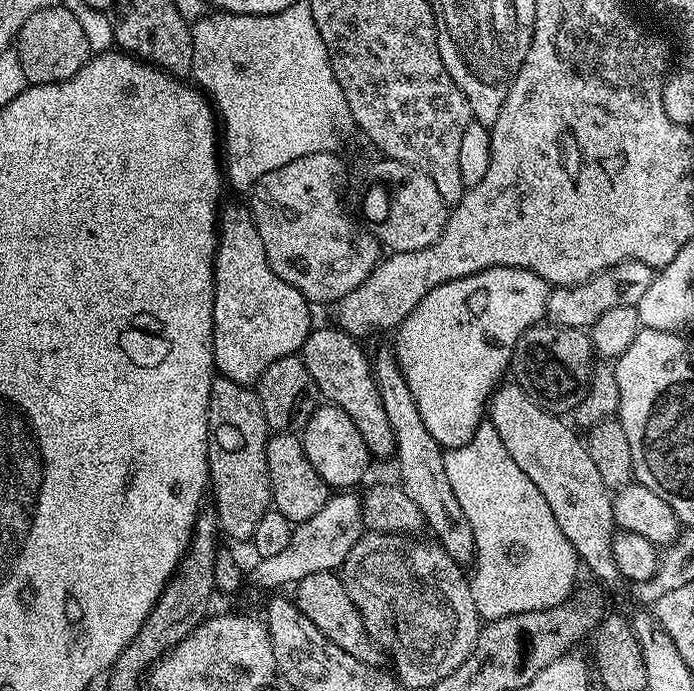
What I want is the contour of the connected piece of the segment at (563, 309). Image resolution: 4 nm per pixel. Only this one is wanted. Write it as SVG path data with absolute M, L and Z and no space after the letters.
M624 260L621 264L594 274L581 284L553 287L548 294L547 323L558 328L591 329L592 324L606 314L606 310L614 310L614 306L636 305L642 294L646 294L653 275L653 268L640 260Z

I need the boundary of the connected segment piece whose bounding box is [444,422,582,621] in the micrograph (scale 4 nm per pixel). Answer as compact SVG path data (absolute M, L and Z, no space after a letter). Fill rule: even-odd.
M482 422L466 446L445 451L444 461L446 478L450 478L454 495L466 510L466 518L470 518L470 530L474 530L476 558L470 583L474 606L481 617L485 621L497 620L510 614L544 612L565 603L573 595L576 571L581 571L582 561L570 538L554 522L542 490L518 470L514 458L502 446L498 430L491 422ZM516 520L532 520L522 530L526 544L518 550L510 542Z

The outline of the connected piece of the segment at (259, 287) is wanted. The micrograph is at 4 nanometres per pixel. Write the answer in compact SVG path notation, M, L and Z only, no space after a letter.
M240 204L223 205L222 211L218 216L218 239L216 242L216 289L214 290L214 330L212 331L212 362L215 371L245 386L252 386L260 379L260 375L268 369L271 364L278 362L278 358L286 358L287 356L295 356L303 349L308 333L314 327L312 321L313 309L310 307L309 301L304 299L302 293L294 286L290 286L290 282L286 282L282 278L278 278L278 274L274 274L274 270L270 266L270 262L266 258L266 246L262 246L262 234L258 234L258 226L252 217L251 207Z

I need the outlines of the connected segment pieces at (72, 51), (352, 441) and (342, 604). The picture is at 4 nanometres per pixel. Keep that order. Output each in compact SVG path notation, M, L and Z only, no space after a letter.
M60 2L30 14L30 18L22 22L19 32L16 33L14 52L15 48L16 60L20 63L19 75L29 85L62 82L78 74L78 70L82 70L82 66L90 59L85 30L82 30L78 18Z
M321 403L302 429L302 439L306 458L310 458L310 466L318 470L318 474L328 483L332 490L352 490L356 483L368 472L370 457L366 441L358 434L358 426L354 426L354 418L346 414L337 404Z
M336 572L310 574L296 581L294 591L296 591L294 603L298 606L298 610L302 610L302 614L306 614L306 618L310 618L310 622L314 622L314 626L318 626L318 630L322 630L322 634L326 634L326 638L334 642L334 646L346 650L346 654L367 664L381 663L381 649L374 646L368 637L368 631L362 622L362 614L358 606L354 606L343 579Z

